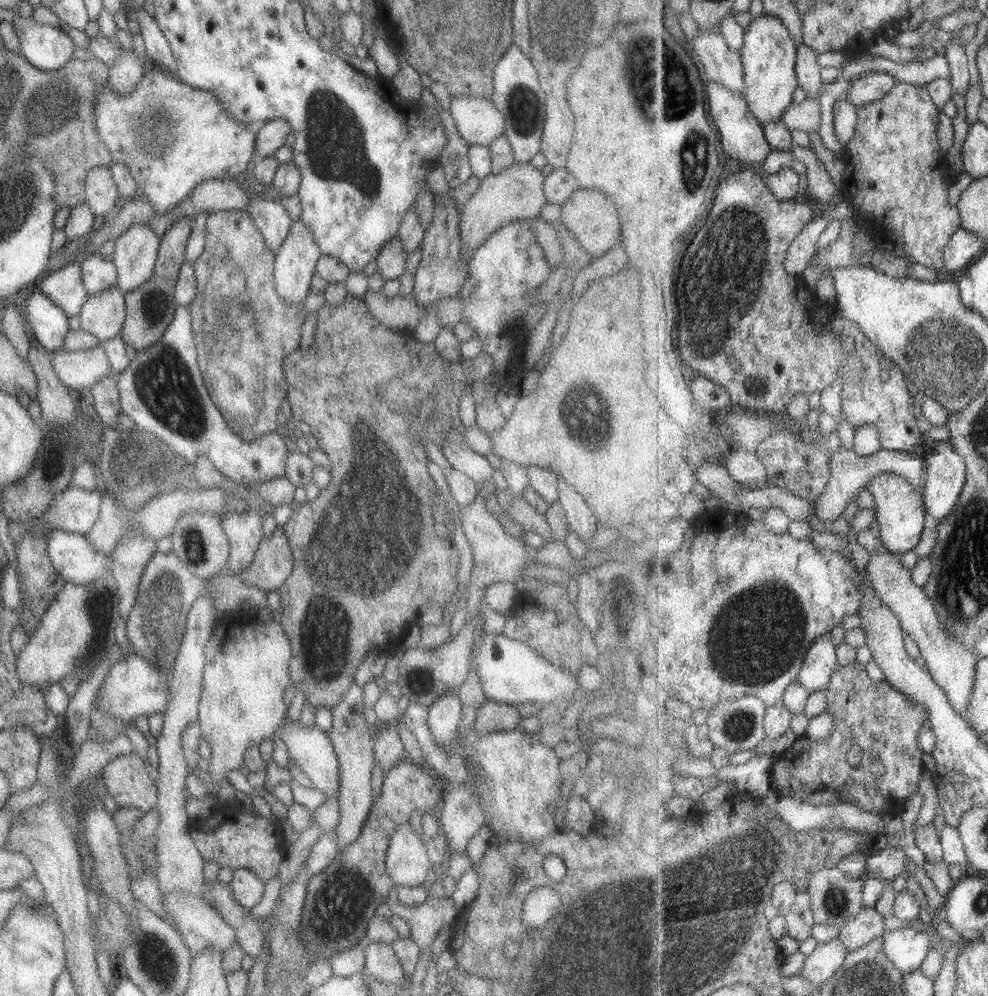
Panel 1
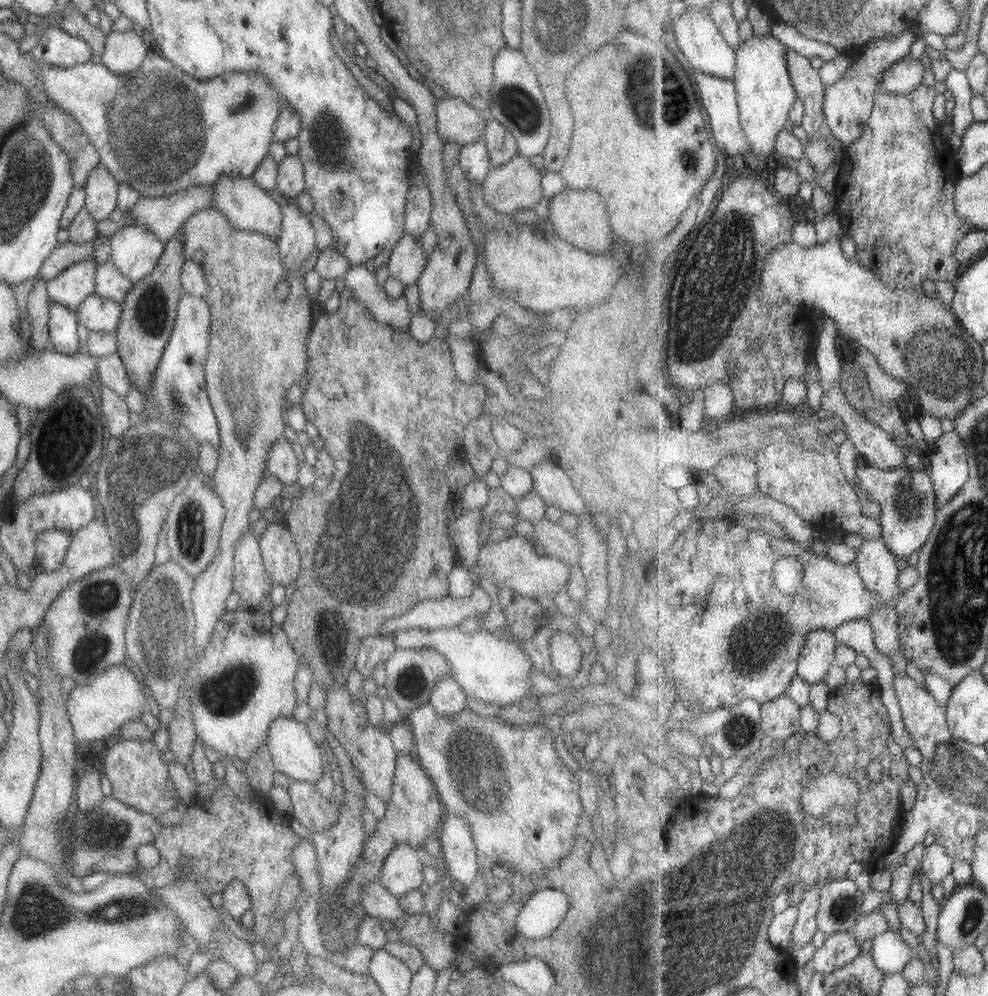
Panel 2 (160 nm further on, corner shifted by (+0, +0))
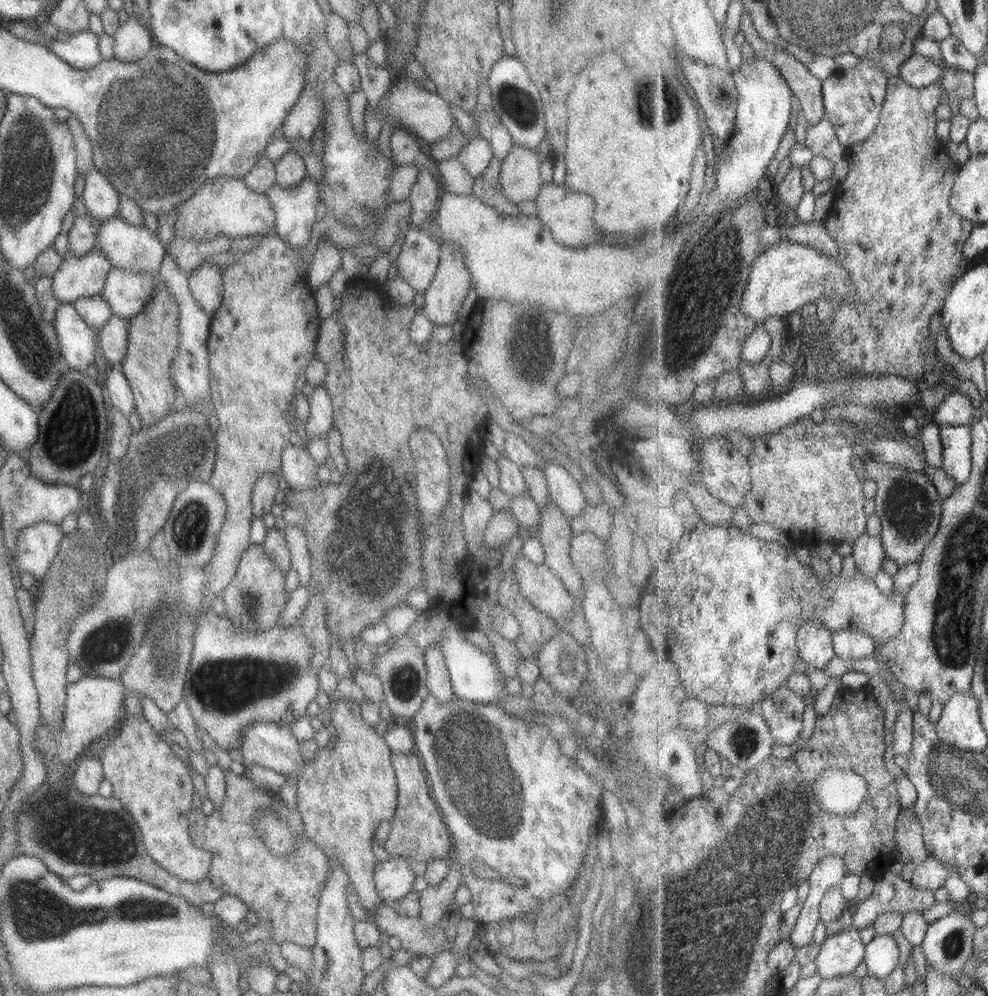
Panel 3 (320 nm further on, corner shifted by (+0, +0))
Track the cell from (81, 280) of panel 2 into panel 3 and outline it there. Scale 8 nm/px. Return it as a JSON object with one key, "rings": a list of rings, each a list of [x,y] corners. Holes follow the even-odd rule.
{"rings":[[[95,247],[80,257],[63,256],[55,272],[49,276],[52,280],[51,290],[53,296],[60,303],[72,303],[79,298],[99,295],[107,271],[111,267],[107,258]]]}

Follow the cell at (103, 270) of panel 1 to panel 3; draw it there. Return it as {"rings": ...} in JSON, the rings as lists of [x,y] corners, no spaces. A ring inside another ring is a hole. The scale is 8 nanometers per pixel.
{"rings":[[[111,267],[107,271],[99,296],[109,306],[112,316],[129,320],[141,312],[155,287],[156,277],[153,273]]]}

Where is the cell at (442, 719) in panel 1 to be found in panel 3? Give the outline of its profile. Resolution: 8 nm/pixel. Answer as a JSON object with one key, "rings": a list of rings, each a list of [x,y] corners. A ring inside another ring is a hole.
{"rings":[[[429,645],[422,651],[423,662],[426,672],[426,691],[436,698],[440,703],[452,700],[454,694],[451,690],[447,669],[444,665],[444,658],[440,651],[441,645]]]}

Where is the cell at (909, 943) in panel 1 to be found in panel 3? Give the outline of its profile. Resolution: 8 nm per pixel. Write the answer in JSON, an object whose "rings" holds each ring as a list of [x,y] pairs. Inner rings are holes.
{"rings":[[[876,935],[866,945],[864,962],[871,977],[886,979],[899,964],[899,946],[893,936]]]}

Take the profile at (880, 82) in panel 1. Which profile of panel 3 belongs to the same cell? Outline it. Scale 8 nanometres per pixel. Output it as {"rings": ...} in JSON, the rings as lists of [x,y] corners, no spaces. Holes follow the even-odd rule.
{"rings":[[[914,53],[901,65],[900,77],[915,88],[927,88],[935,85],[944,77],[944,69],[935,64],[933,59]]]}

